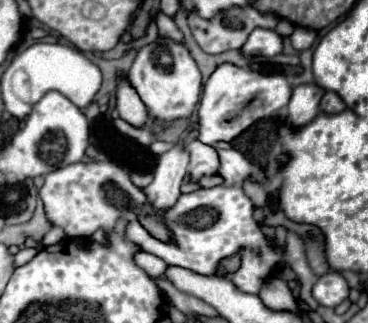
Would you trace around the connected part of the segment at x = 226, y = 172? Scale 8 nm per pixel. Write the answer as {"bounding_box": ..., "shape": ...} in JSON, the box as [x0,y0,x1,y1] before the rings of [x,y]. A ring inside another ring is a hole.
{"bounding_box":[218,148,250,186],"shape":[[[236,148],[218,150],[218,154],[220,154],[218,174],[224,176],[228,186],[238,186],[250,174],[250,160]]]}

